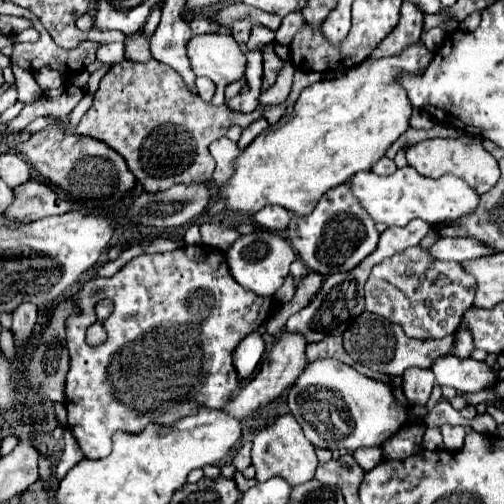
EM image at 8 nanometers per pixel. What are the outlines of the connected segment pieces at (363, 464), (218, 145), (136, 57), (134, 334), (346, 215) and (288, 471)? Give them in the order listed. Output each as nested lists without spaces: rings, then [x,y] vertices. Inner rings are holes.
[[[374,446],[374,448],[358,448],[358,450],[352,452],[352,456],[358,462],[358,466],[364,472],[368,472],[382,460],[382,450],[378,446]]]
[[[226,136],[220,138],[209,146],[210,153],[216,162],[212,180],[215,186],[222,186],[234,172],[234,160],[241,150]]]
[[[144,30],[130,34],[124,46],[126,46],[126,60],[134,60],[134,62],[150,60],[150,36]]]
[[[204,244],[182,246],[172,252],[144,254],[128,262],[112,278],[92,278],[76,294],[82,312],[66,320],[66,344],[70,352],[70,370],[66,376],[68,430],[76,438],[86,458],[98,460],[110,454],[112,434],[118,430],[138,432],[150,422],[174,424],[182,416],[196,414],[204,408],[224,408],[240,386],[232,354],[240,340],[266,324],[282,306],[274,298],[262,298],[234,282],[226,266],[226,254]],[[110,298],[114,312],[104,320],[108,340],[100,346],[86,344],[86,328],[96,322],[94,306],[98,300]]]
[[[340,184],[328,190],[312,214],[308,216],[292,216],[288,228],[288,240],[294,250],[300,254],[304,264],[310,270],[316,270],[322,276],[330,276],[336,272],[350,272],[358,262],[370,256],[378,246],[378,232],[370,216],[362,210],[358,200],[350,194],[348,184]]]
[[[282,414],[276,418],[274,424],[262,428],[254,436],[254,446],[252,446],[252,466],[256,468],[256,480],[264,482],[272,476],[282,476],[288,480],[292,486],[304,484],[314,478],[314,472],[318,468],[318,458],[314,454],[314,446],[306,440],[300,424],[292,414]]]

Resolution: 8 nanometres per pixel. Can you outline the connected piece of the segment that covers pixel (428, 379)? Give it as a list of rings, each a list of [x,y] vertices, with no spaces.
[[[410,368],[406,374],[402,374],[402,392],[412,406],[424,406],[430,398],[432,386],[434,386],[434,374],[430,370],[422,368]]]

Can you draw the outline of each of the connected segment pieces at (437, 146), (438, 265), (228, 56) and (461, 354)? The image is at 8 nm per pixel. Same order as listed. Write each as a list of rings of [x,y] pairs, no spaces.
[[[464,134],[460,138],[432,138],[432,140],[412,144],[406,150],[406,160],[422,176],[442,178],[444,174],[454,174],[454,176],[462,178],[464,182],[468,182],[468,186],[474,188],[480,194],[490,190],[500,178],[498,162],[482,148],[480,138],[474,138],[474,136],[468,136],[468,134]]]
[[[418,248],[418,270],[410,270],[408,260],[394,256],[374,266],[364,288],[366,310],[396,322],[412,338],[444,338],[456,332],[460,316],[472,306],[474,278],[458,262],[440,262]]]
[[[230,34],[192,36],[186,54],[196,76],[208,76],[216,82],[218,96],[224,96],[224,88],[242,78],[246,70],[246,58]]]
[[[462,328],[462,330],[458,330],[456,336],[458,336],[458,340],[456,340],[456,346],[452,348],[450,354],[458,356],[458,358],[468,358],[470,352],[474,350],[474,344],[472,344],[472,336],[470,336],[470,332],[468,332],[466,328]]]

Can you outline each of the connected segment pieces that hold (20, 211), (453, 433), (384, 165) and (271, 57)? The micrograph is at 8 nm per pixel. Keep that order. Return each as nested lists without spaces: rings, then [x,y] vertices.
[[[30,180],[24,186],[14,188],[14,202],[4,210],[2,216],[18,222],[34,222],[54,214],[66,214],[70,202],[62,200],[50,186]]]
[[[442,426],[440,430],[444,436],[444,446],[448,450],[460,450],[464,446],[464,436],[466,436],[464,426]]]
[[[380,158],[378,162],[376,162],[376,166],[372,168],[372,172],[376,172],[376,174],[384,174],[384,176],[388,176],[388,174],[392,174],[396,170],[396,164],[394,164],[394,160],[390,160],[390,158]]]
[[[266,44],[262,48],[262,56],[264,56],[264,78],[262,78],[262,90],[268,90],[274,80],[276,80],[276,74],[280,72],[282,68],[282,60],[276,56],[276,50],[274,50],[274,44]]]

